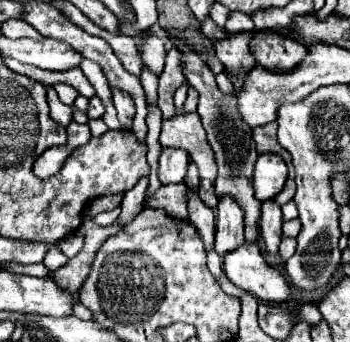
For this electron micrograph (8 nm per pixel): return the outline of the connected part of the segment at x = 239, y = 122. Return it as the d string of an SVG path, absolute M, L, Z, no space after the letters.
M172 38L174 48L182 54L182 74L186 76L186 82L200 94L200 102L198 102L198 114L202 120L202 126L206 130L208 136L208 144L214 150L216 156L216 164L218 164L218 178L216 178L216 196L230 196L234 198L240 208L244 210L244 230L246 230L246 240L256 244L260 240L260 232L258 232L258 220L260 220L260 202L254 196L254 186L252 186L252 174L254 174L254 164L258 158L256 152L256 144L252 142L252 128L248 124L244 124L240 112L238 112L238 100L234 98L234 94L222 94L218 90L218 84L214 80L212 70L208 68L208 64L192 50L192 46L188 46L188 42L184 42L182 38Z

